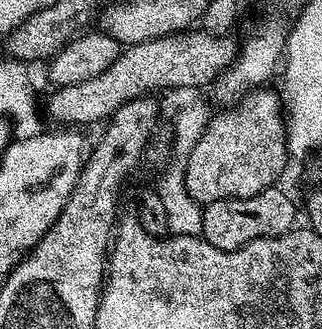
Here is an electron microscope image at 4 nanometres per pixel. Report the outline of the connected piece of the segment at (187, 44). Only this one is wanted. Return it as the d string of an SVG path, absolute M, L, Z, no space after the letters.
M202 31L172 33L170 37L158 37L145 43L126 46L119 57L101 75L85 79L81 83L61 85L47 101L45 113L59 127L95 125L106 122L109 111L114 111L126 101L150 94L151 89L191 89L194 85L207 85L219 80L219 76L235 62L237 41L234 36L214 37Z

